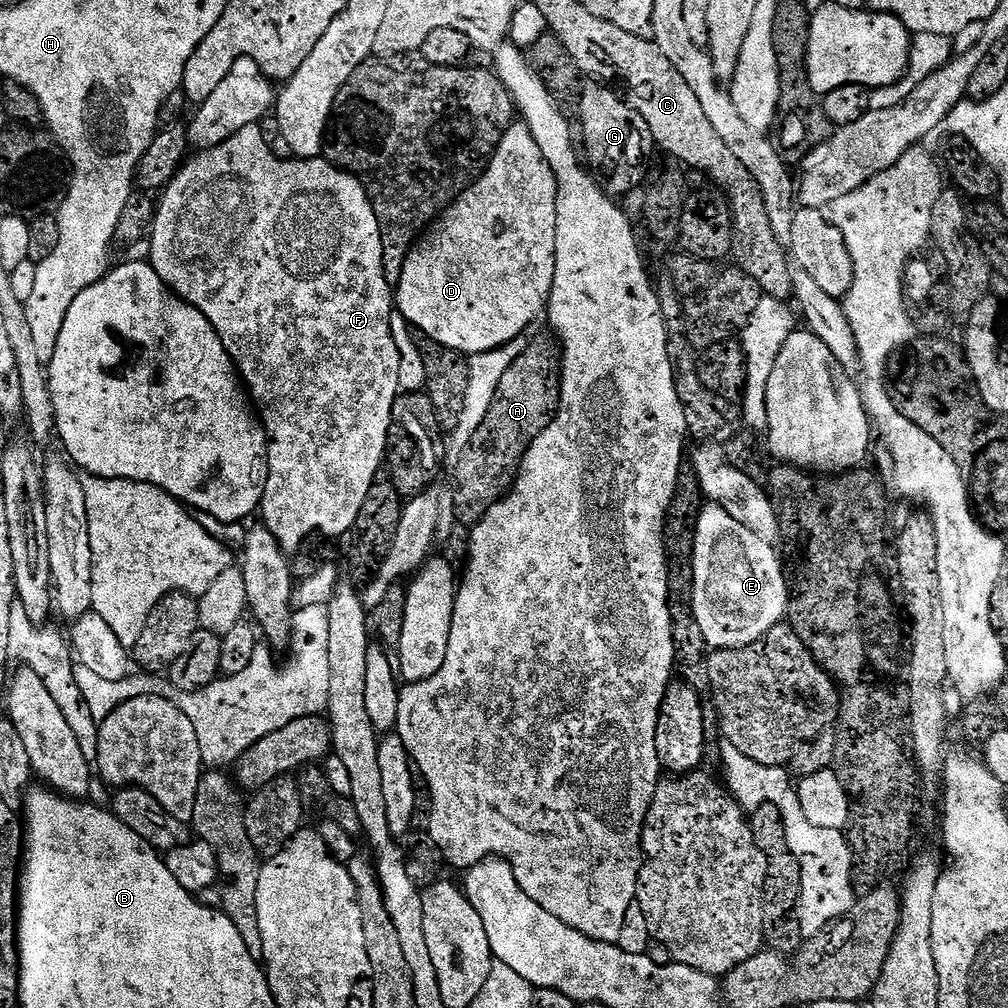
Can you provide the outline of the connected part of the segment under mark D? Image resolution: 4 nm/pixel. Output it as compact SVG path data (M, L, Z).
M514 122L508 127L504 141L488 163L488 168L475 180L464 193L448 208L440 213L438 219L421 235L412 248L412 253L406 258L406 266L402 266L400 281L394 285L394 304L400 312L420 332L425 332L432 340L441 344L441 349L457 354L467 354L469 357L479 356L482 352L492 352L512 340L520 340L523 332L541 319L542 313L548 307L548 296L552 292L552 283L556 273L556 227L559 224L559 212L556 200L560 197L560 188L556 184L556 174L546 162L531 129L523 122Z

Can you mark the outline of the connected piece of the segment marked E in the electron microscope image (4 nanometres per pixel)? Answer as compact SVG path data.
M711 502L705 505L696 516L696 541L691 563L694 568L692 612L709 649L741 648L761 640L774 625L789 615L790 580L784 577L784 568L765 537L754 534L746 525L738 522L729 509Z

